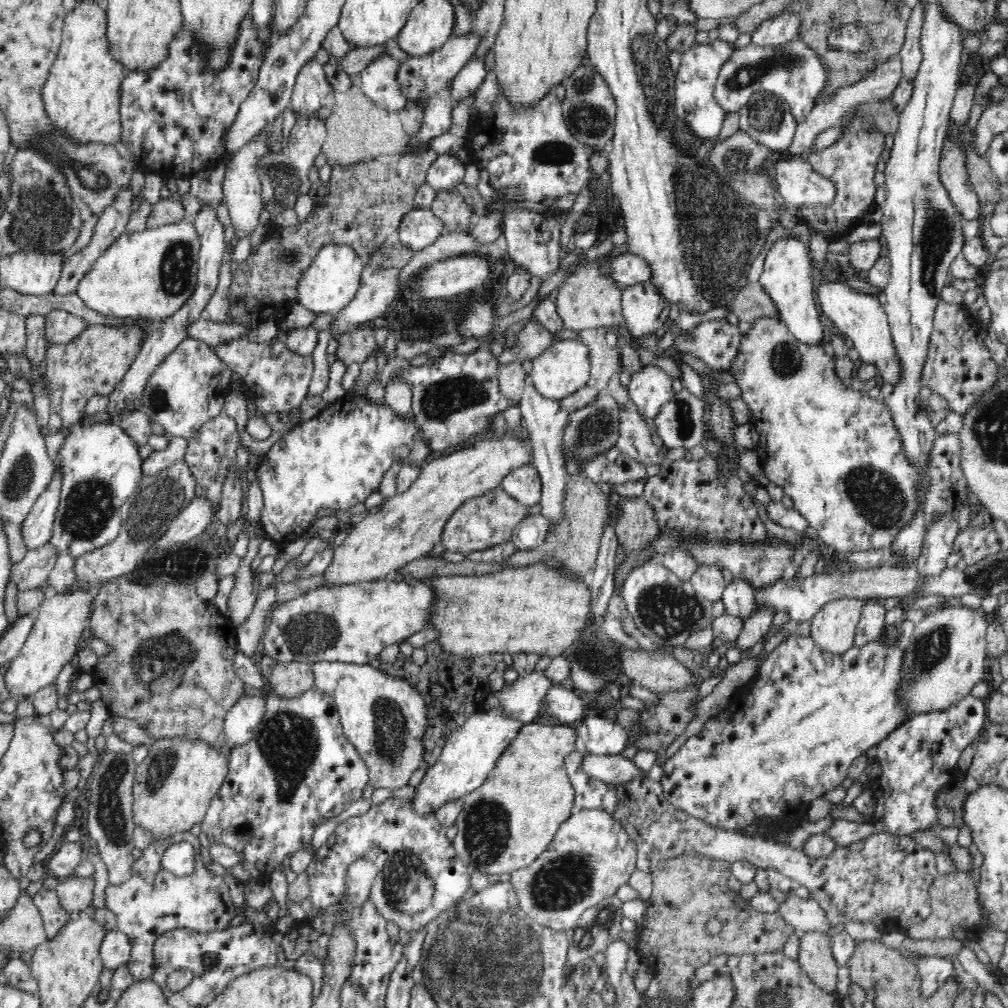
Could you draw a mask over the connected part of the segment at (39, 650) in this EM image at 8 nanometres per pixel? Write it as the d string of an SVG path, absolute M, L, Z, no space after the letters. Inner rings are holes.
M76 586L74 592L50 594L50 598L43 600L20 655L5 670L4 681L12 696L17 695L19 700L31 698L42 688L54 684L62 668L74 662L78 642L86 630L86 622L89 622L94 612L95 594L99 587Z

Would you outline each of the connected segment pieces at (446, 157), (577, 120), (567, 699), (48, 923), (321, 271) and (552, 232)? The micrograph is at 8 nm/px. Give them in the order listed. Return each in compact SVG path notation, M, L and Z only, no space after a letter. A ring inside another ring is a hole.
M449 153L437 156L426 173L425 183L436 191L455 190L464 179L465 166L466 164Z
M582 62L561 84L566 94L562 102L562 112L566 127L576 140L591 147L594 151L605 153L613 141L615 133L616 101L607 80L590 62Z
M560 684L552 686L544 698L557 724L576 727L586 717L582 699Z
M42 887L34 896L33 902L41 914L47 940L54 940L64 924L70 922L71 914L60 905L55 890Z
M327 244L318 251L312 263L299 283L298 302L315 314L340 312L352 302L360 289L364 257L348 245Z
M521 205L506 212L503 220L503 232L507 240L507 254L516 266L530 271L530 276L547 278L554 275L560 266L562 259L568 250L560 248L560 228L563 221L556 221L553 218L543 220L542 216L530 212L528 208Z

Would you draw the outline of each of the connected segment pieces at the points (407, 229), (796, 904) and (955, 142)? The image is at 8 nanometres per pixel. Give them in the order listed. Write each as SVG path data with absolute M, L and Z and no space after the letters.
M415 208L408 212L400 222L399 240L413 251L420 251L434 244L445 231L443 222L431 210Z
M788 897L779 906L781 917L799 934L804 932L823 932L830 928L826 911L818 905L816 900Z
M952 121L954 128L952 133L945 138L943 144L943 150L941 152L941 158L939 161L939 178L942 185L947 188L948 195L951 197L952 203L955 208L959 210L959 213L963 214L963 220L965 222L971 220L981 220L982 216L982 204L978 199L978 194L973 190L973 185L969 179L967 172L967 151L975 148L975 141L977 133L974 130L970 130L968 124L958 125Z

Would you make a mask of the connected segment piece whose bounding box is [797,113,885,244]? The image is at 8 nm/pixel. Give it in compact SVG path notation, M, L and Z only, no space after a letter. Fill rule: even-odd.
M853 113L843 125L842 135L835 144L805 155L813 172L832 181L836 189L836 198L830 206L824 208L820 204L810 204L810 208L806 208L806 204L802 208L798 206L797 222L807 224L810 230L822 234L828 244L846 239L850 230L862 226L858 222L876 205L874 177L877 163L885 149L885 134L875 128L874 118L864 113Z

